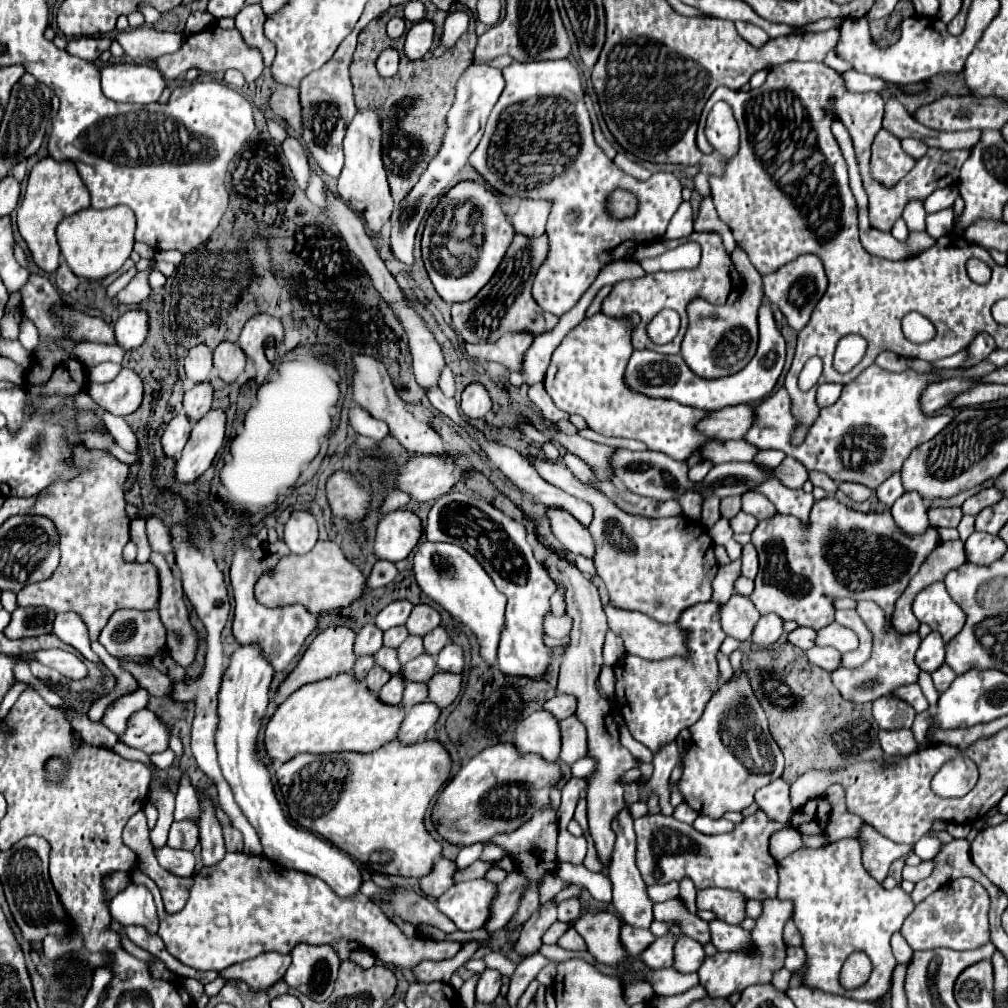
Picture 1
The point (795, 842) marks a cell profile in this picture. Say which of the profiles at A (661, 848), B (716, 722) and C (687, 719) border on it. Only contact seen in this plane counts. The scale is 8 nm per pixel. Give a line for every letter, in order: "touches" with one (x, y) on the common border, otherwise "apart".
A: touches (768, 845)
B: apart
C: apart

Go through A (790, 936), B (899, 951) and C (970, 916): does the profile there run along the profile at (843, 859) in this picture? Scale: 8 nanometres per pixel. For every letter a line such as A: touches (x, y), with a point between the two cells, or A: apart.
A: touches (797, 929)
B: touches (890, 946)
C: touches (906, 916)

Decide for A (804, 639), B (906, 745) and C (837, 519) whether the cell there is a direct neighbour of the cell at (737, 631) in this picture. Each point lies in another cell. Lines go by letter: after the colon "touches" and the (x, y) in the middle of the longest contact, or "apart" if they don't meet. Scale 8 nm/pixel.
A: apart
B: apart
C: touches (754, 605)

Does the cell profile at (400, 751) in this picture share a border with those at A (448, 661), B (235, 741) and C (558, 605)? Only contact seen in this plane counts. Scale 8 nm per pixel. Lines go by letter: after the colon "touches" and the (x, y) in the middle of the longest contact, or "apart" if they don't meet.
A: apart
B: touches (322, 837)
C: apart

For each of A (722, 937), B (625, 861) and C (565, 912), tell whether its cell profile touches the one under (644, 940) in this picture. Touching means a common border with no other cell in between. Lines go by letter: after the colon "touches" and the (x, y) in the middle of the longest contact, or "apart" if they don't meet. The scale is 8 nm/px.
A: apart
B: touches (635, 926)
C: apart

